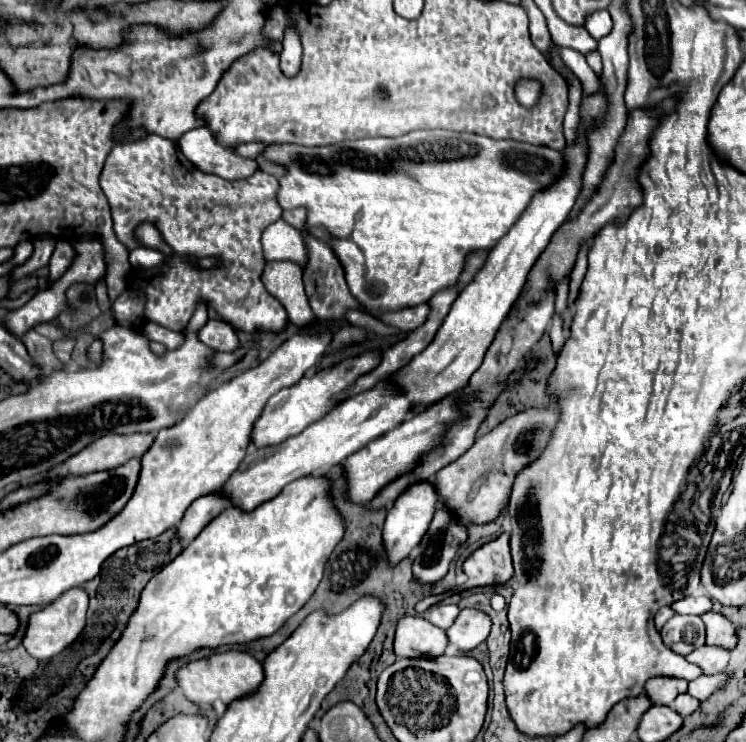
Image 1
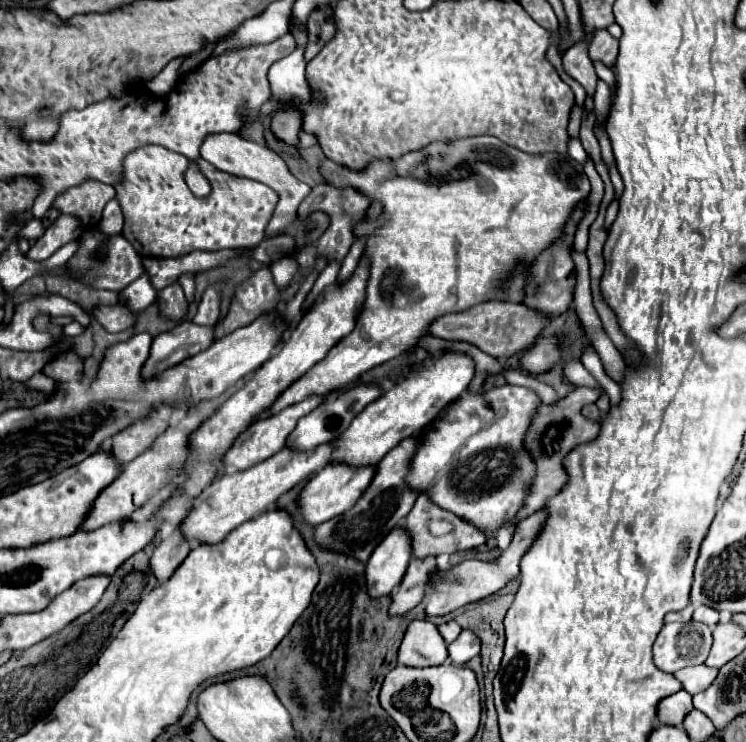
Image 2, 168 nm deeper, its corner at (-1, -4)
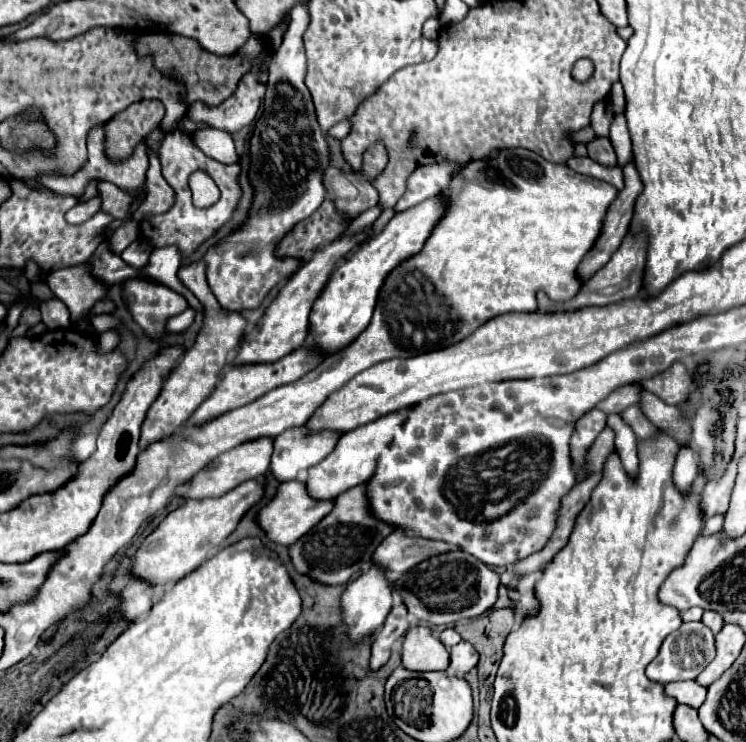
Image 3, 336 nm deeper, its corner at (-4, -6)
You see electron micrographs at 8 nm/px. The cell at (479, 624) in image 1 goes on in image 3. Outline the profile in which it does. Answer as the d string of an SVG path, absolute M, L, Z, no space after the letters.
M458 642L450 648L450 670L456 674L466 674L478 664L478 652L468 642Z

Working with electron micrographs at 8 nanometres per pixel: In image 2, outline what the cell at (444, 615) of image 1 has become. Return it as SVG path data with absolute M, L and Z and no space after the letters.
M449 620L449 622L445 622L445 624L439 626L439 632L441 632L441 636L445 638L445 642L453 642L453 640L459 636L461 626L459 626L455 620Z

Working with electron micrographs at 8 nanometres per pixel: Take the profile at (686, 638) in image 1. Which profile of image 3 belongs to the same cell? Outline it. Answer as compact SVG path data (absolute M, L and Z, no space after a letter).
M684 622L676 632L672 632L658 652L658 656L648 664L646 676L652 682L668 684L678 680L694 680L712 660L714 660L714 634L702 622Z

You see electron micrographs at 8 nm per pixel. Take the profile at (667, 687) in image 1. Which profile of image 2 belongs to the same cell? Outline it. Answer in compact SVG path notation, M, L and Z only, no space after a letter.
M685 690L675 692L673 696L667 696L659 702L657 706L657 722L659 724L671 724L671 726L681 726L683 716L693 708L691 704L691 694Z

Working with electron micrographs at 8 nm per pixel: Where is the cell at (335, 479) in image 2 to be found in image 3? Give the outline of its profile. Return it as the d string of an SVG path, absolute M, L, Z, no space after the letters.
M298 480L282 482L276 490L276 496L258 510L256 522L272 542L282 544L282 546L292 546L302 534L306 534L312 526L316 526L330 512L330 506L334 506L334 504L318 502L318 500L310 498L308 492L304 490L304 482L298 482Z

